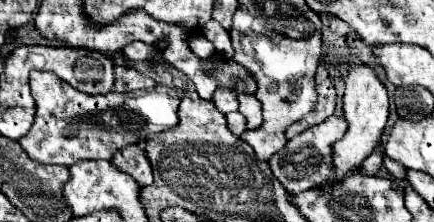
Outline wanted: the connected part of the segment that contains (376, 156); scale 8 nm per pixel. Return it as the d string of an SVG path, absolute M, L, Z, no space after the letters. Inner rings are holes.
M376 145L376 149L370 153L370 157L364 159L364 163L360 165L360 173L378 175L380 169L382 169L382 149L380 149L380 145Z

